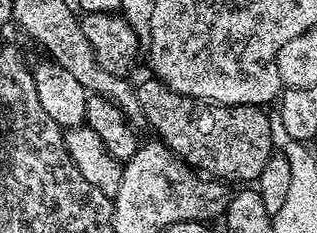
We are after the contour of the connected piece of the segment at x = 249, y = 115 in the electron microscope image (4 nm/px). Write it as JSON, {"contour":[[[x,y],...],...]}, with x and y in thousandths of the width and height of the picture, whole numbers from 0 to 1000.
{"contour":[[[498,339],[473,343],[429,361],[423,391],[448,515],[464,515],[489,549],[486,584],[498,601],[606,712],[656,725],[669,764],[707,781],[814,781],[823,734],[836,734],[836,700],[871,635],[855,575],[855,502],[839,464],[811,451],[650,451],[596,408],[546,391]]]}

